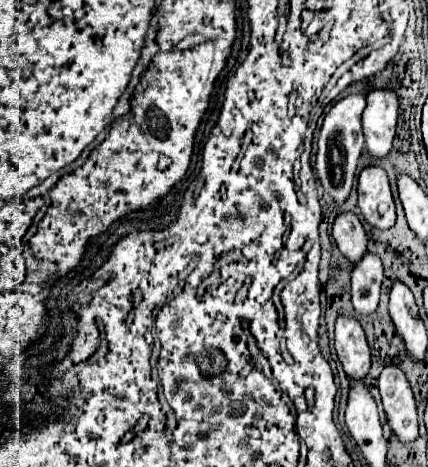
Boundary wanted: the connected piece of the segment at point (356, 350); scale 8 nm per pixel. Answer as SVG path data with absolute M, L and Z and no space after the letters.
M345 314L337 316L335 322L335 350L343 364L343 370L351 378L365 378L371 366L371 354L361 324Z

